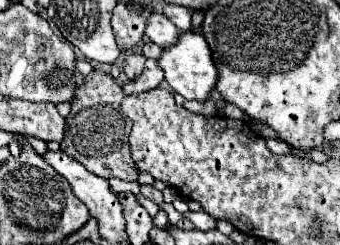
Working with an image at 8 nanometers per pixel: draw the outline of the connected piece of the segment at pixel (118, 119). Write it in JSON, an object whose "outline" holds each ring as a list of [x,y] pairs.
{"outline":[[[95,70],[93,74],[85,76],[85,84],[77,86],[75,100],[71,102],[71,114],[67,116],[61,150],[101,178],[121,178],[137,182],[139,170],[131,158],[131,148],[127,146],[131,120],[121,112],[123,98],[123,88],[109,74]]]}

